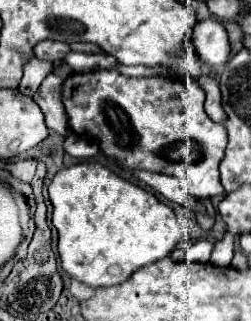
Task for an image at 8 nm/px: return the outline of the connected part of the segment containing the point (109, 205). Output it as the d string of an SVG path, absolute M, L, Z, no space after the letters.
M98 161L62 167L48 185L54 205L52 225L58 231L62 269L90 287L124 283L134 271L168 257L182 239L174 211L150 191L118 177Z

